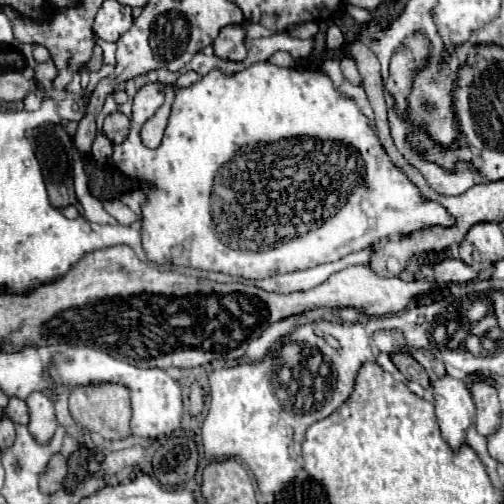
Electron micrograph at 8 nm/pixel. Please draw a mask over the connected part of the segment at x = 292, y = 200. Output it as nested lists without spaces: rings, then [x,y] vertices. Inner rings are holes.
[[[265,61],[265,63],[255,63],[255,65],[251,65],[249,69],[245,69],[245,71],[241,71],[241,73],[235,73],[235,75],[223,75],[221,71],[215,69],[215,71],[211,71],[209,75],[201,77],[201,79],[199,79],[197,83],[193,83],[191,87],[179,89],[179,91],[177,91],[175,101],[173,101],[173,107],[171,107],[169,123],[167,123],[167,129],[165,129],[165,135],[163,135],[163,141],[161,141],[161,145],[159,145],[157,149],[149,149],[149,147],[145,147],[145,145],[141,143],[141,127],[143,127],[143,123],[145,123],[149,117],[153,117],[155,111],[163,105],[163,101],[165,101],[163,89],[165,89],[165,85],[161,85],[161,83],[149,83],[149,85],[145,85],[143,89],[137,91],[137,97],[135,97],[135,101],[133,101],[133,119],[131,119],[129,137],[127,137],[121,145],[115,145],[115,149],[113,149],[113,163],[115,163],[125,175],[135,177],[137,181],[141,181],[143,193],[147,195],[147,203],[145,203],[145,207],[143,207],[143,231],[141,231],[141,233],[143,233],[143,249],[145,249],[147,257],[149,257],[153,263],[159,263],[159,265],[161,265],[161,259],[167,259],[167,261],[173,263],[173,265],[195,267],[195,269],[207,269],[207,271],[221,271],[221,273],[237,275],[237,277],[243,277],[243,279],[265,279],[265,277],[273,277],[273,275],[277,275],[277,273],[291,273],[291,271],[309,269],[309,267],[315,267],[315,265],[321,265],[321,263],[337,261],[337,259],[341,259],[341,257],[345,257],[345,255],[349,255],[349,253],[353,253],[353,251],[361,251],[363,247],[375,245],[375,243],[379,243],[381,239],[387,239],[387,237],[397,235],[397,233],[399,233],[399,235],[409,235],[411,231],[421,229],[421,227],[429,227],[429,225],[445,225],[445,227],[449,227],[449,225],[453,223],[451,215],[449,215],[441,205],[437,205],[437,203],[433,203],[433,201],[425,201],[425,199],[421,197],[419,189],[415,189],[415,185],[411,185],[409,179],[389,161],[385,149],[381,147],[377,135],[375,135],[373,129],[369,127],[365,115],[361,115],[361,111],[357,109],[357,105],[355,105],[351,99],[341,99],[341,97],[339,97],[339,91],[333,87],[333,83],[329,81],[329,77],[325,77],[325,75],[319,73],[319,71],[311,71],[311,69],[293,69],[293,67],[291,67],[291,69],[285,69],[285,67],[277,67],[277,65],[269,63],[269,61]]]

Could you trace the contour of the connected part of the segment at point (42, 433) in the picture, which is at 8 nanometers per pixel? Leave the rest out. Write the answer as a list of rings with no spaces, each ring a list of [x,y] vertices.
[[[35,391],[27,397],[27,409],[29,409],[29,431],[35,437],[37,443],[47,445],[53,437],[53,421],[55,421],[55,409],[53,399],[47,399],[47,395]]]

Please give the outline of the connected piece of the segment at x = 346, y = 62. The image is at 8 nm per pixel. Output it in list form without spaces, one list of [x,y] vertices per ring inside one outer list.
[[[349,57],[341,59],[341,69],[343,69],[343,75],[345,75],[345,79],[347,79],[349,83],[361,85],[361,75],[359,75],[359,71],[357,71],[353,59],[349,59]]]

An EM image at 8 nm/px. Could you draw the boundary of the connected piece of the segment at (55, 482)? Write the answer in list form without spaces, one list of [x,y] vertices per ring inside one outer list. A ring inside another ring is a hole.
[[[53,455],[45,473],[39,477],[39,491],[43,491],[45,495],[61,489],[61,483],[67,475],[67,459],[63,455]]]

